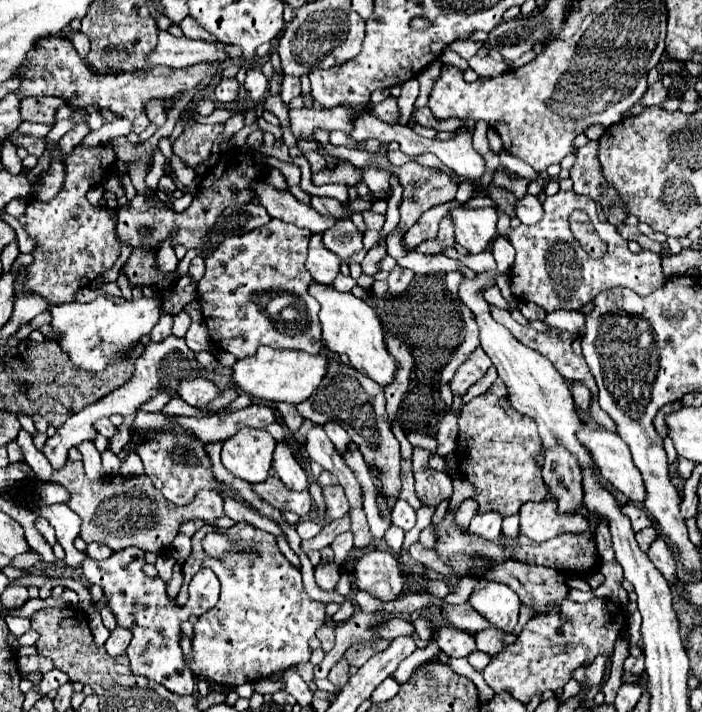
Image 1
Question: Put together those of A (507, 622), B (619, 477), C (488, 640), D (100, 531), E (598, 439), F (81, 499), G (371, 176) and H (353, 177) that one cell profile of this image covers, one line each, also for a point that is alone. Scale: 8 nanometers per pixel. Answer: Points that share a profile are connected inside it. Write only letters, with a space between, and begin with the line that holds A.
A
B E
C
D F
G
H

